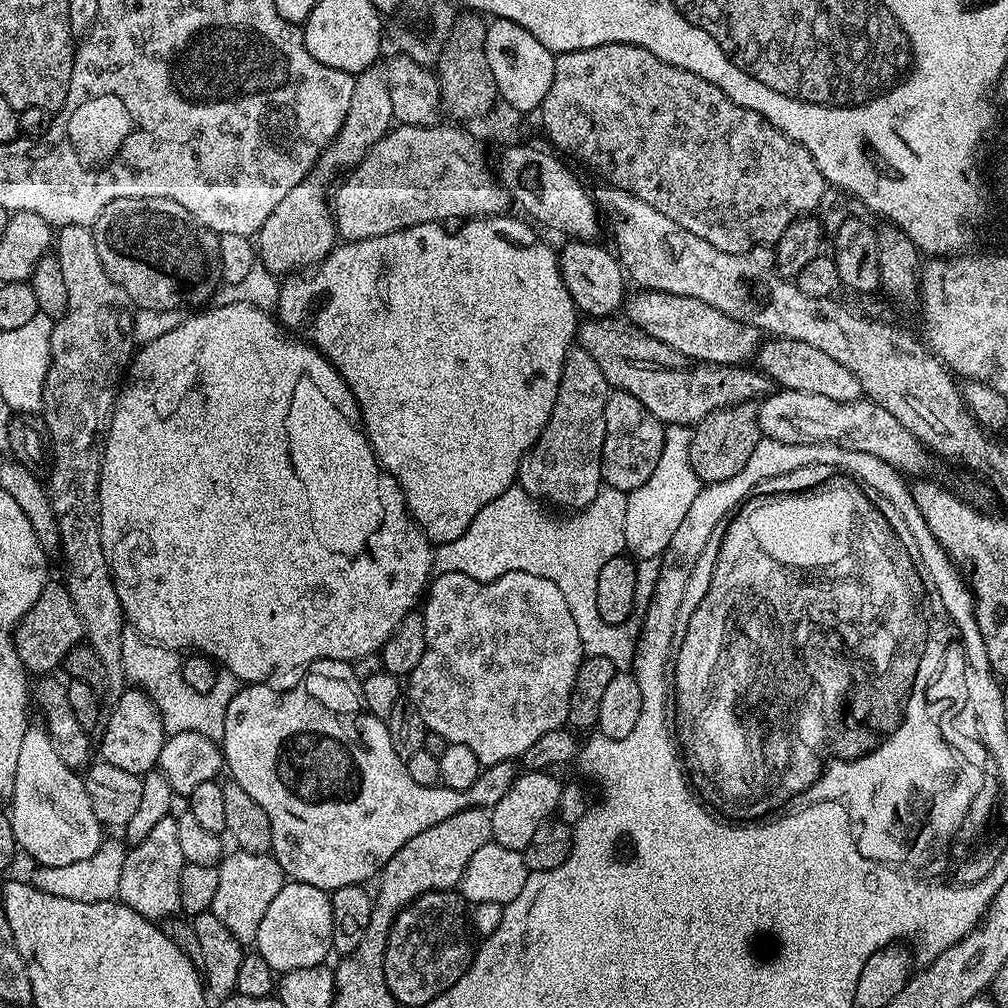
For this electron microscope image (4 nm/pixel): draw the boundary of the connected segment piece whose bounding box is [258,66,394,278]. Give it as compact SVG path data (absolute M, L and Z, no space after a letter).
M373 66L355 73L354 95L350 98L350 110L346 110L342 130L338 130L336 137L324 147L316 165L308 171L307 178L298 182L298 186L294 186L294 190L290 190L290 194L274 206L274 214L262 222L258 233L258 260L266 270L273 272L277 278L288 278L315 269L332 253L338 244L338 233L336 219L332 216L330 189L337 178L360 165L362 158L366 158L368 151L393 124L394 106L390 106L390 88L383 71Z

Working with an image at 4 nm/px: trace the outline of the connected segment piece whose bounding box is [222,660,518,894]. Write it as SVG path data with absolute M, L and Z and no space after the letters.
M316 660L307 665L304 674L300 684L294 685L289 692L275 692L270 686L271 683L268 682L248 682L237 687L234 698L230 698L230 706L226 706L226 722L222 741L224 763L231 779L236 780L238 786L242 786L242 790L246 790L246 794L250 794L250 798L254 798L254 802L258 802L258 806L262 806L262 810L266 810L266 818L270 818L270 834L272 835L270 852L282 866L284 875L289 881L306 886L318 886L318 890L329 894L342 886L363 885L368 882L364 880L370 879L372 875L373 879L384 865L390 862L390 858L394 858L394 854L398 854L398 850L402 850L402 846L406 846L406 842L410 842L410 838L422 834L422 830L430 830L430 826L438 826L438 822L467 808L490 810L498 802L502 802L506 790L510 790L510 786L514 786L518 768L515 768L517 765L510 760L487 765L474 782L474 786L470 786L466 790L450 790L443 786L435 788L418 786L418 782L414 782L414 778L410 778L407 763L394 751L387 723L375 716L364 704L364 685L360 677L356 675L355 667L349 661Z

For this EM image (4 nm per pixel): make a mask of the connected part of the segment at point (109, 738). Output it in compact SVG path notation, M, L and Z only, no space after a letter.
M135 686L121 692L110 709L112 713L109 716L107 713L106 723L103 725L104 737L100 740L99 759L105 764L119 766L121 770L130 770L130 774L143 777L145 772L151 772L159 765L166 739L160 711L151 698Z

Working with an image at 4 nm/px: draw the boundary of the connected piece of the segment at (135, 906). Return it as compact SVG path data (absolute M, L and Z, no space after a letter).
M169 814L158 822L158 826L154 826L154 830L150 830L150 834L146 834L142 843L127 853L118 885L120 903L153 922L163 922L169 916L177 915L180 912L180 883L184 865L178 842L178 822L175 815Z

